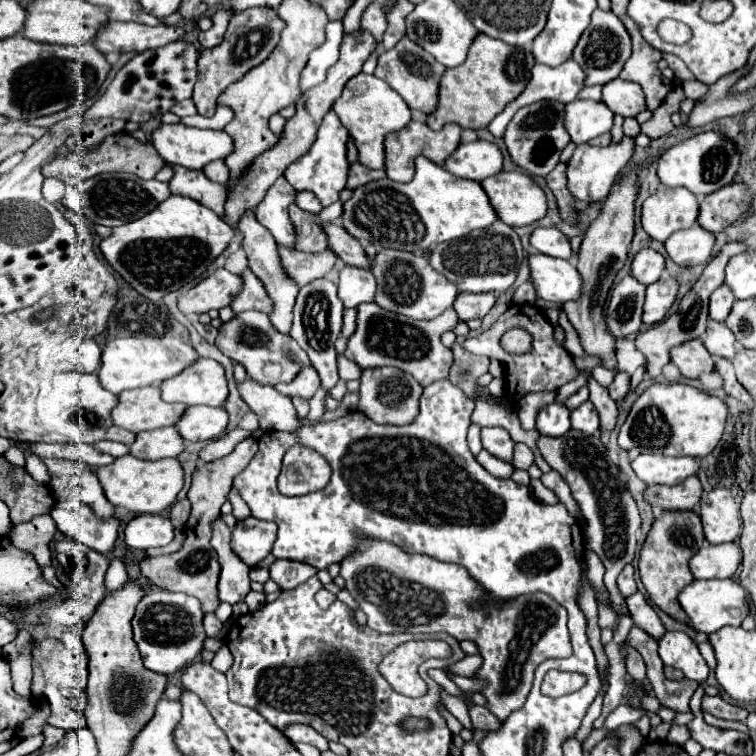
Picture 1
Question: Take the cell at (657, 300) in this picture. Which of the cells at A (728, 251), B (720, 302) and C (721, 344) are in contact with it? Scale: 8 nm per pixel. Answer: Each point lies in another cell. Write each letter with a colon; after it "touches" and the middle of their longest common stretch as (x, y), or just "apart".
A: touches (659, 322)
B: apart
C: apart

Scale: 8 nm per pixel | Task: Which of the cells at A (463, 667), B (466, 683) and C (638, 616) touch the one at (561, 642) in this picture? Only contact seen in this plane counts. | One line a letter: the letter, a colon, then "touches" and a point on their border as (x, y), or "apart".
A: touches (479, 666)
B: touches (483, 681)
C: apart

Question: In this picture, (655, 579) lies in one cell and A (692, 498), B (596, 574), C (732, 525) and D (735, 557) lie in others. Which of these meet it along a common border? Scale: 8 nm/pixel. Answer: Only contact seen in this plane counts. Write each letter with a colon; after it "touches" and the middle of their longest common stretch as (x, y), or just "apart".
A: touches (677, 510)
B: apart
C: touches (702, 527)
D: touches (691, 558)

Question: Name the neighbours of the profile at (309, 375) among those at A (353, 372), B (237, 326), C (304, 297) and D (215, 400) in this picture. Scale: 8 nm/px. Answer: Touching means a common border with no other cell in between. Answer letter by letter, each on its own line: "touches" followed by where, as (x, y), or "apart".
A: apart
B: touches (295, 375)
C: touches (317, 373)
D: apart

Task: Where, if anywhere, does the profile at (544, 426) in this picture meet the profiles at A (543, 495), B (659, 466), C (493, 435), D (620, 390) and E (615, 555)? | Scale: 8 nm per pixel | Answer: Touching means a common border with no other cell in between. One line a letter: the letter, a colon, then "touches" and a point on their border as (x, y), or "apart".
A: apart
B: apart
C: apart
D: apart
E: touches (554, 435)

